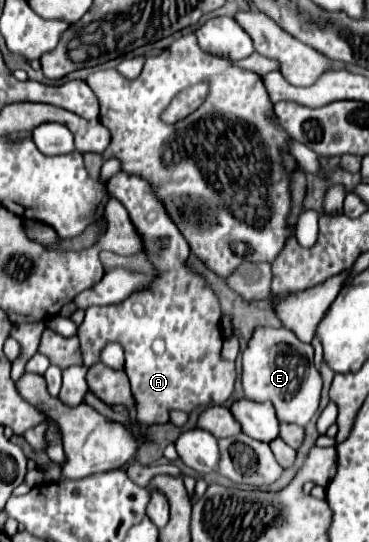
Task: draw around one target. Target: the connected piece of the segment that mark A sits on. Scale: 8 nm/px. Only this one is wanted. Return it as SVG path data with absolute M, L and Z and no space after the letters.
M120 171L108 179L106 189L130 213L144 239L144 251L160 269L160 275L146 291L132 293L118 305L86 309L86 317L78 327L84 365L94 365L102 347L118 341L124 347L124 371L136 397L136 417L146 425L168 423L170 411L192 413L194 409L224 405L234 391L236 371L232 361L220 357L222 311L218 299L210 285L184 265L190 257L186 239L174 227L164 203L144 177Z

